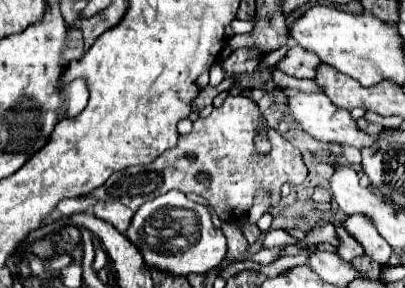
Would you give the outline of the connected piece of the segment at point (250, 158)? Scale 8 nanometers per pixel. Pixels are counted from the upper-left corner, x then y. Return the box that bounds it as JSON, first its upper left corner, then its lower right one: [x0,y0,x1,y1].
[57,96,307,222]

